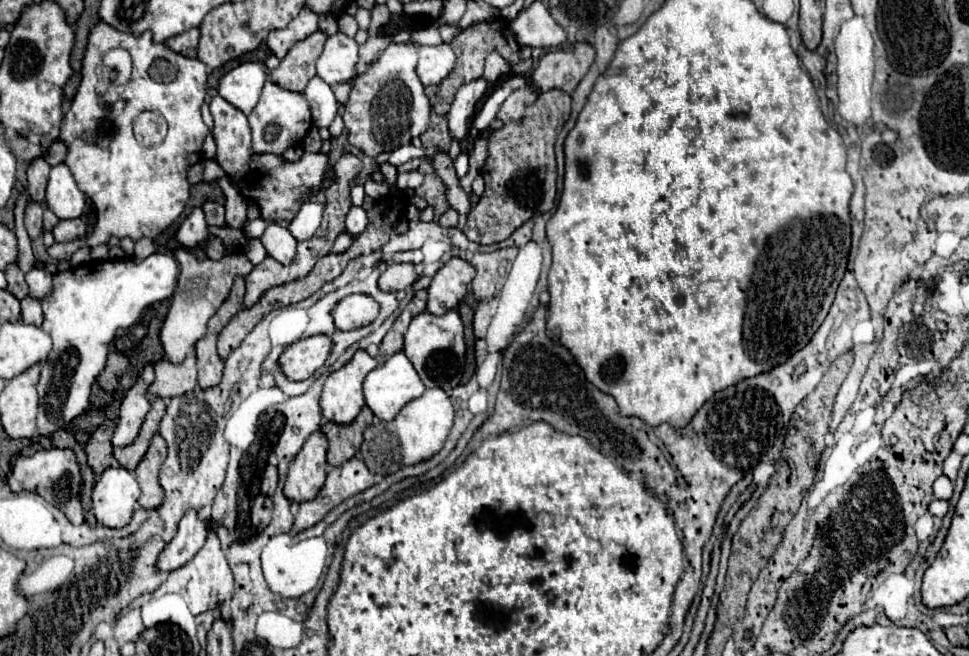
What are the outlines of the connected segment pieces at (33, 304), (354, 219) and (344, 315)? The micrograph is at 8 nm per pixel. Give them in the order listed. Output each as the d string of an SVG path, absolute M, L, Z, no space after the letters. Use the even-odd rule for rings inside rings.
M25 298L23 300L23 322L25 324L33 324L33 326L41 326L43 324L43 312L41 312L41 304L33 298Z
M351 206L345 224L347 224L347 232L351 236L361 236L361 232L365 232L365 228L367 228L367 214L365 214L365 210L359 208L359 206Z
M351 294L333 310L337 328L353 330L371 324L379 316L379 302L367 294Z

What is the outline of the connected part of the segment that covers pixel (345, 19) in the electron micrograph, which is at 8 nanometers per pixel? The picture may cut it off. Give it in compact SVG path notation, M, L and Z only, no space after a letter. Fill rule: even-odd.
M343 14L341 18L339 18L339 32L343 32L343 34L347 34L347 36L355 36L357 34L357 20L353 18L353 16L349 16L349 14Z

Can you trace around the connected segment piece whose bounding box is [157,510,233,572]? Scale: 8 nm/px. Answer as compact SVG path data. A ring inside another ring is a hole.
M189 510L179 522L179 530L175 538L165 546L165 552L161 552L159 556L159 562L157 562L159 572L171 572L187 564L201 550L209 532L215 532L219 536L223 548L227 548L233 542L231 534L223 524L215 520L201 520L197 516L197 510Z

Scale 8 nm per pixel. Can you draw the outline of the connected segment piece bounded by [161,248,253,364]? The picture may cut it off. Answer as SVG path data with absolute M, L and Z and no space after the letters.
M183 248L177 250L173 256L179 262L179 280L177 280L177 290L171 300L171 308L161 328L161 344L165 350L165 358L173 364L181 364L185 360L187 350L193 348L205 336L209 318L227 300L235 278L247 276L253 270L253 264L245 258L243 252L237 252L233 256L223 256L219 262L209 260L209 258L197 262L197 258L189 250L183 250Z

